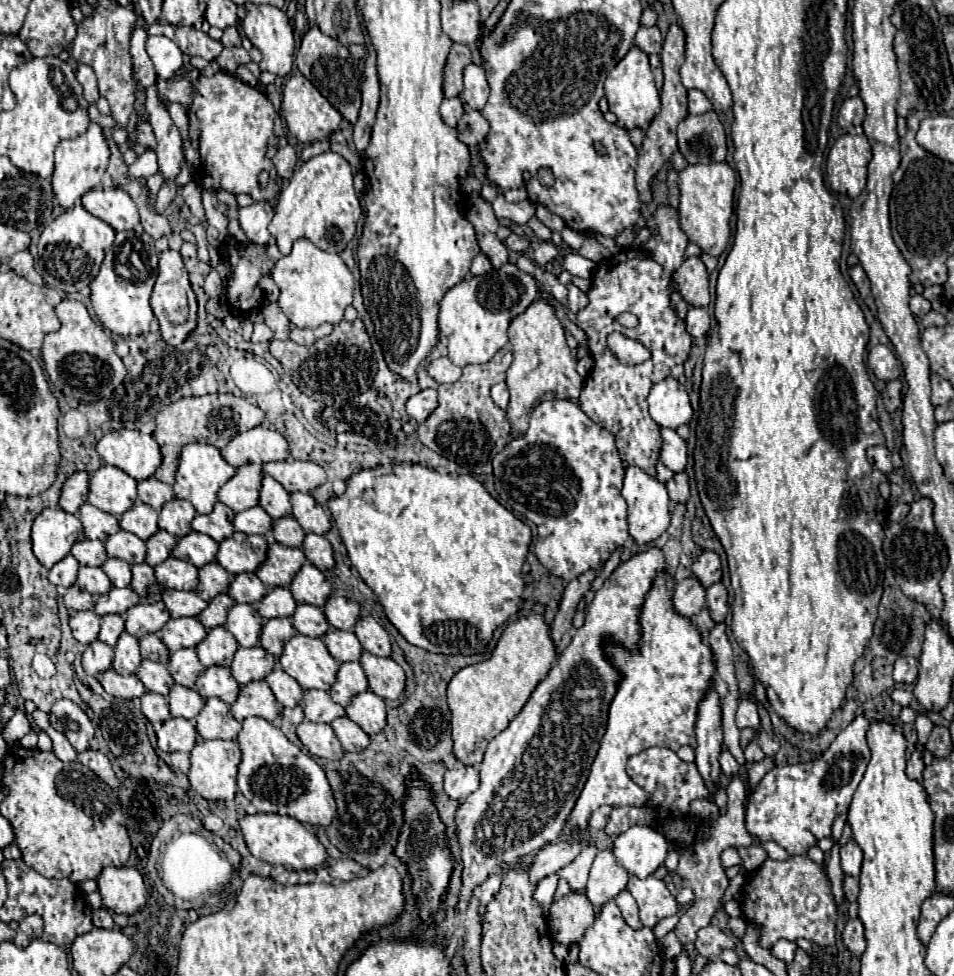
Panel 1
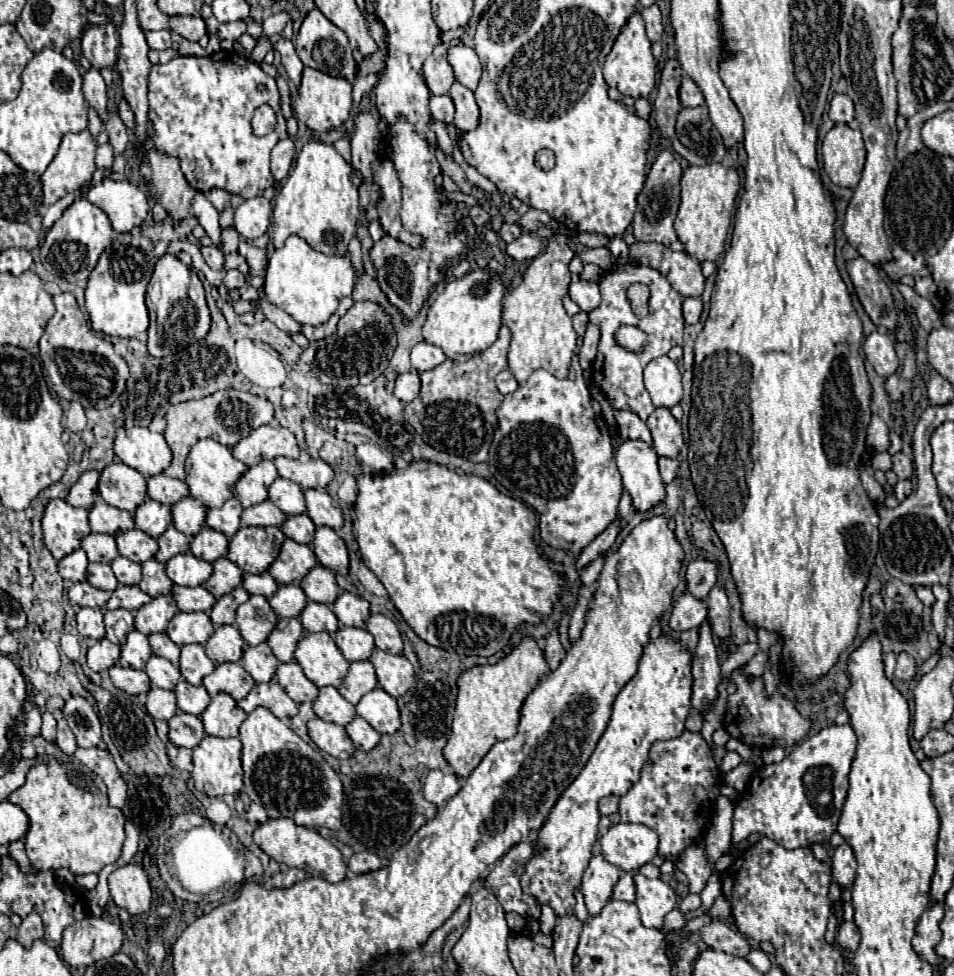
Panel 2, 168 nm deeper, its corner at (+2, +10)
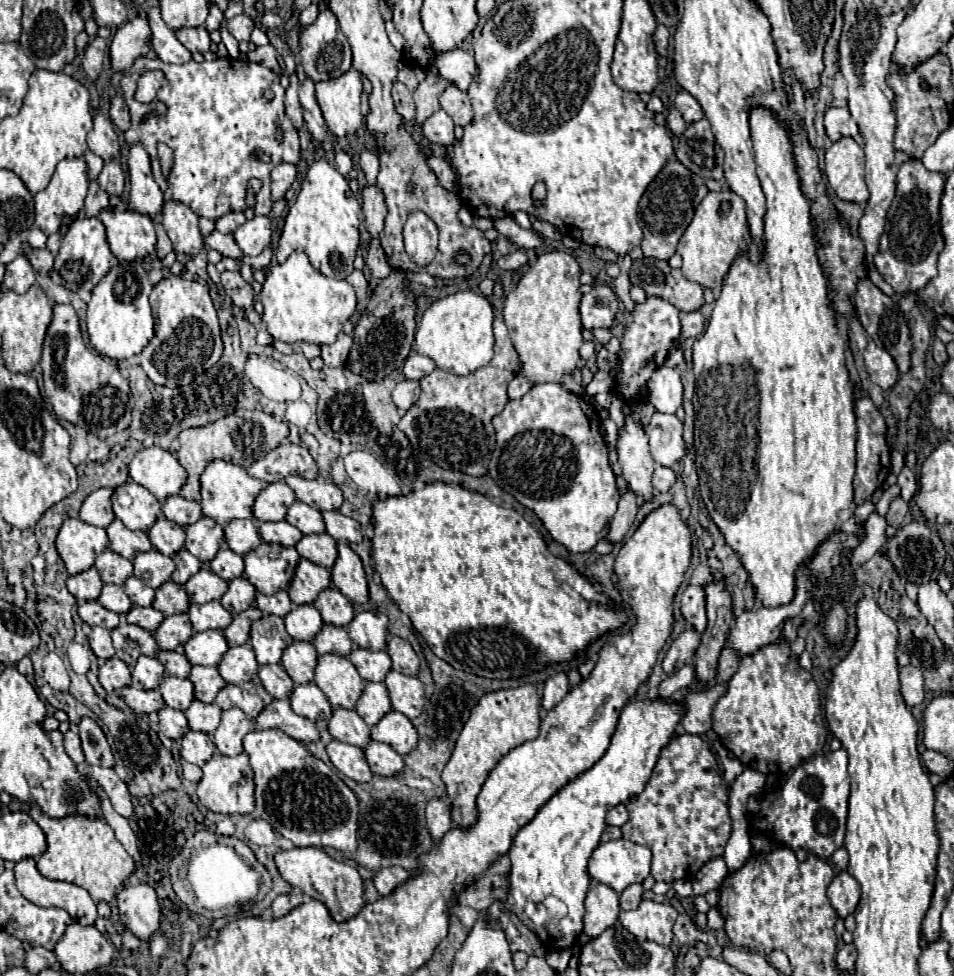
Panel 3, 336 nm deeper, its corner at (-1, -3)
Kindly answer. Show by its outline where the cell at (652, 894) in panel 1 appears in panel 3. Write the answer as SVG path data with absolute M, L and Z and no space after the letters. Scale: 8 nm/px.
M642 901L634 911L622 911L620 923L638 939L654 941L658 945L670 945L672 925L676 917L678 911L668 901Z

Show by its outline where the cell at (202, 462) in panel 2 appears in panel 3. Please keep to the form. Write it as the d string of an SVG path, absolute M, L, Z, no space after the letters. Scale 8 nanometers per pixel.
M212 461L200 477L202 483L202 511L206 517L216 519L222 527L226 527L232 519L254 519L252 505L258 493L266 487L266 483L250 477L244 467L228 463L228 461Z

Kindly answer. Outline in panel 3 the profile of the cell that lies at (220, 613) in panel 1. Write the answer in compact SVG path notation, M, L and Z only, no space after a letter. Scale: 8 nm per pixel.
M250 607L242 613L236 613L232 623L224 629L224 637L228 639L228 645L234 647L234 645L244 645L248 639L250 639L250 625L252 621L260 619L262 611L256 609L256 607Z

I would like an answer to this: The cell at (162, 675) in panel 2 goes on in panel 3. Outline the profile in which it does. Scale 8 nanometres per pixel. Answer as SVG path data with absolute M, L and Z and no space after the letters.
M166 675L162 679L160 691L162 691L166 705L178 711L186 711L190 703L194 701L194 685L190 679L178 679L178 677Z

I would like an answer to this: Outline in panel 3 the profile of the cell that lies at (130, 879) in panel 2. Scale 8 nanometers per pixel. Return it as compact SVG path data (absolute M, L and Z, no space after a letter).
M128 885L118 893L120 921L138 939L148 939L160 927L160 905L156 891L146 885Z

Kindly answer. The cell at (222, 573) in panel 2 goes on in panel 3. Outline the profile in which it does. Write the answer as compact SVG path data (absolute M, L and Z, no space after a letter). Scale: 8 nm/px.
M238 577L238 579L228 583L228 591L220 599L220 603L226 611L240 613L240 611L246 611L254 603L254 599L256 599L254 585L248 579Z

